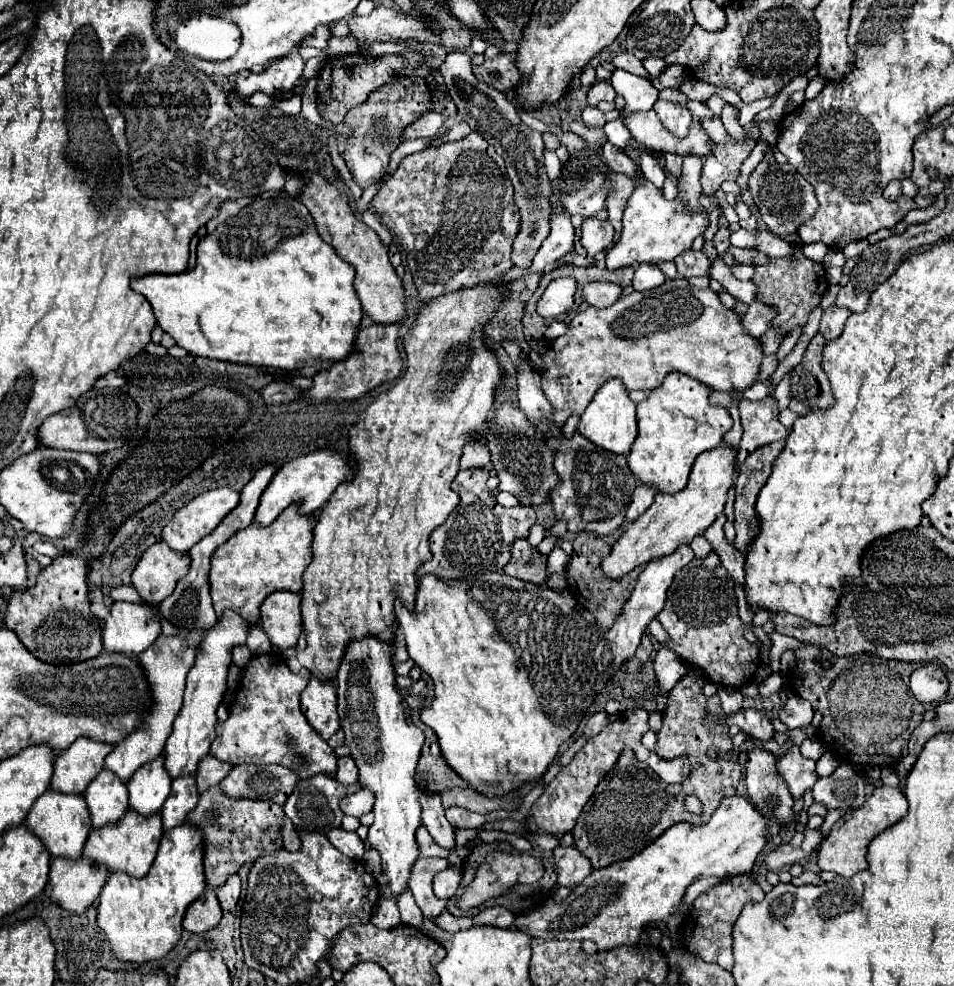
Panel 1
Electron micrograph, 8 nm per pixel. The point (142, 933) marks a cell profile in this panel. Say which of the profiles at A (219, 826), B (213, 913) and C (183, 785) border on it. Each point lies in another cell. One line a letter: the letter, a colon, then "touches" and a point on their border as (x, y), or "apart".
A: touches (203, 848)
B: touches (188, 906)
C: touches (175, 827)

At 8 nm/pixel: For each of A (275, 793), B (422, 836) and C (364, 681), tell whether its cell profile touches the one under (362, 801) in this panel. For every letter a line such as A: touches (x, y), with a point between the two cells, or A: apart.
A: apart
B: apart
C: touches (373, 794)

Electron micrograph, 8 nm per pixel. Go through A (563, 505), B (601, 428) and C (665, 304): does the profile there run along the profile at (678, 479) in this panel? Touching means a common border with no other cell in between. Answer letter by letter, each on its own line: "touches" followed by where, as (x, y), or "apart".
A: touches (630, 470)
B: touches (637, 429)
C: touches (685, 374)

